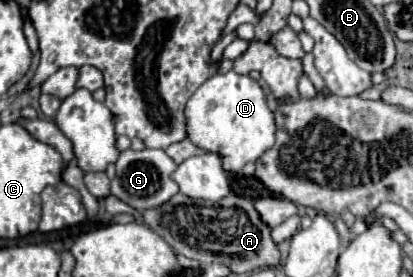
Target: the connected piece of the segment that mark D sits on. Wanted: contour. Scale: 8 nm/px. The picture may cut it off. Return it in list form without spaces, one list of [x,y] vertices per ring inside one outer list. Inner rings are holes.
[[[218,72],[206,80],[186,104],[186,130],[188,140],[196,146],[222,156],[222,166],[232,172],[240,172],[244,164],[256,162],[268,148],[274,146],[274,112],[266,102],[266,94],[260,84],[246,76],[230,72]]]

